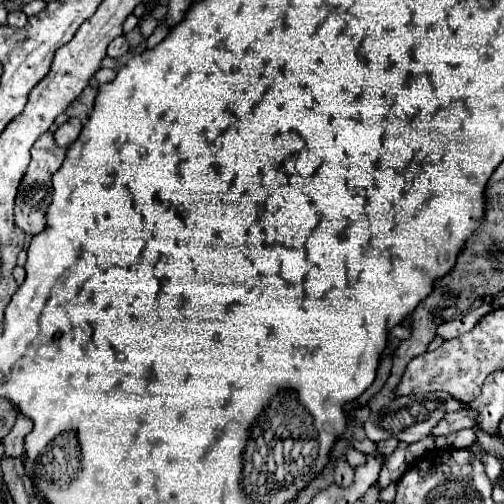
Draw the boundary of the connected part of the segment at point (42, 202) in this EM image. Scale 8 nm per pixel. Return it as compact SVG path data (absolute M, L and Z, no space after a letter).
M53 133L41 135L35 141L33 149L31 149L31 163L27 167L27 173L21 179L19 193L17 193L17 199L15 199L15 223L25 233L37 235L45 227L45 211L47 211L47 207L51 203L51 193L53 193L51 175L61 167L61 163L63 163L63 151L55 145Z

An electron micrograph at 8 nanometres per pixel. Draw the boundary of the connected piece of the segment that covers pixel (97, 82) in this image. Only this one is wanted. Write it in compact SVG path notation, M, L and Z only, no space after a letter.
M100 68L90 80L89 85L98 88L100 85L112 81L115 77L115 71L108 68Z

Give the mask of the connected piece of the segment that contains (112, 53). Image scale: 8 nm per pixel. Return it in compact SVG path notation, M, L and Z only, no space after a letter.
M124 35L116 37L107 47L107 55L112 58L118 58L128 51L129 45L125 43Z

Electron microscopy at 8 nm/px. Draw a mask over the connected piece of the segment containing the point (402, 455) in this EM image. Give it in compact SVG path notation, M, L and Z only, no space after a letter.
M429 435L429 437L425 437L425 441L417 441L413 445L405 445L401 441L399 447L385 459L381 475L379 475L379 485L387 487L389 483L397 481L401 477L401 473L411 469L417 461L421 461L427 451L435 449L435 439L437 437Z

